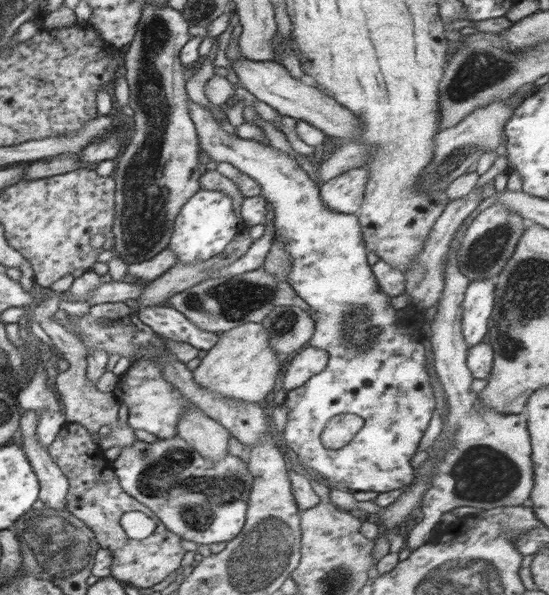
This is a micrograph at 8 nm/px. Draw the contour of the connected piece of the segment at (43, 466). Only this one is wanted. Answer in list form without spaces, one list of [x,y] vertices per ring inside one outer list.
[[[39,410],[26,411],[20,419],[23,437],[21,446],[26,453],[40,483],[39,499],[51,509],[66,509],[67,491],[70,483],[59,466],[52,460],[47,449],[38,443],[36,427],[39,423]]]

